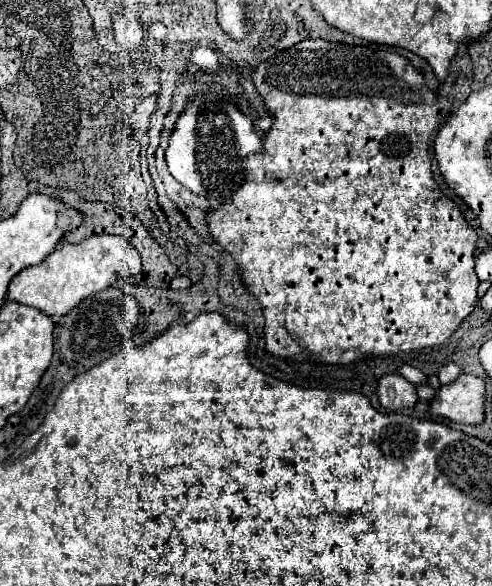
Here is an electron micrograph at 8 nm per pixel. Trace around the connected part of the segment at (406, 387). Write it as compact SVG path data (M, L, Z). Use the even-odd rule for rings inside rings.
M386 375L378 381L378 399L384 409L400 411L412 409L418 401L418 395L416 387L402 375Z

